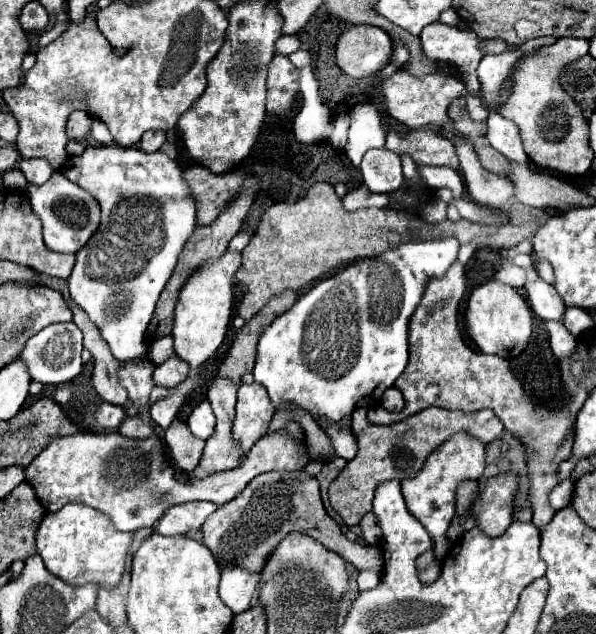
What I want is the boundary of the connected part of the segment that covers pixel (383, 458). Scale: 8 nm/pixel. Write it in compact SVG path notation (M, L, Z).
M430 407L392 425L372 425L366 417L366 411L354 411L352 431L356 439L360 435L358 455L346 463L344 471L330 485L330 503L336 509L336 513L342 515L342 521L348 527L358 525L360 519L372 511L374 491L380 483L390 479L402 481L402 479L416 477L418 471L424 467L428 455L436 451L436 447L440 447L446 439L450 439L450 435L458 431L466 431L468 435L488 445L490 441L500 439L504 425L490 409L464 413L464 411L448 411L448 409Z

